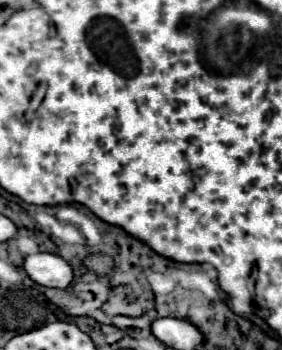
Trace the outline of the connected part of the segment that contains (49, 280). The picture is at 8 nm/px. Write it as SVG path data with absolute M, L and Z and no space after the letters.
M36 252L26 256L22 268L34 282L52 288L66 288L74 278L68 262L50 252Z

